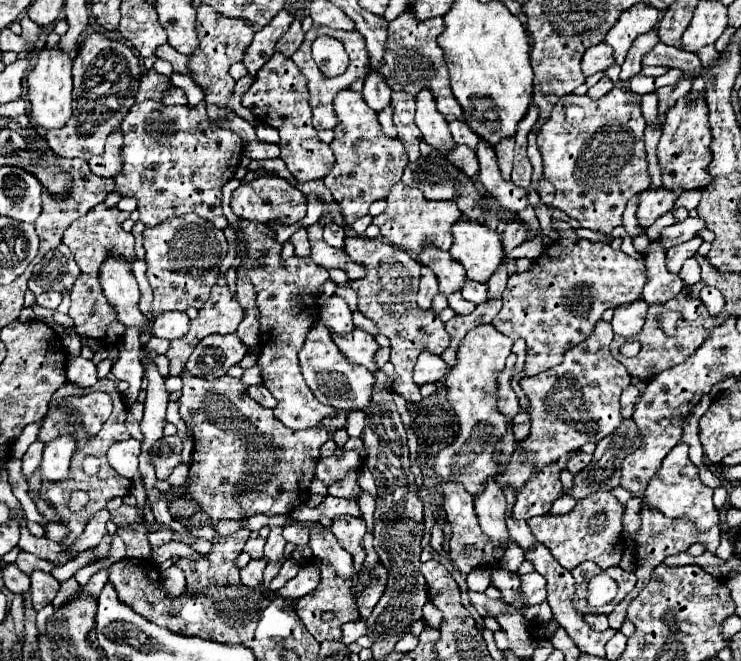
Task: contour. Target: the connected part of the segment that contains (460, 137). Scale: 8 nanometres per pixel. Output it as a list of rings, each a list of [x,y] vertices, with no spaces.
[[[460,120],[450,122],[450,130],[452,130],[452,136],[454,136],[454,142],[456,142],[456,144],[466,144],[466,146],[470,146],[472,150],[476,148],[476,144],[478,144],[480,138],[478,138],[464,122],[460,122]]]

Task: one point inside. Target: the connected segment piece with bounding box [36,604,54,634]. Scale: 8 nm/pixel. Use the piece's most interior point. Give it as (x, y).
(43, 615)

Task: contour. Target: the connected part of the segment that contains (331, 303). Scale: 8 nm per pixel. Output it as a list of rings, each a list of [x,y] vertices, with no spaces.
[[[330,296],[330,298],[322,298],[320,300],[320,322],[330,328],[332,332],[338,334],[346,334],[352,330],[354,322],[352,322],[352,312],[348,308],[348,302],[340,296]]]

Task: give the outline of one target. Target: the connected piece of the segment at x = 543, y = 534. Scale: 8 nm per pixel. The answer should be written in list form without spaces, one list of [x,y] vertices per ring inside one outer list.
[[[600,492],[578,500],[578,504],[568,514],[530,518],[528,528],[552,552],[562,568],[574,570],[578,564],[592,560],[602,570],[606,570],[610,566],[618,566],[622,560],[622,514],[624,506],[612,496],[612,492]]]

